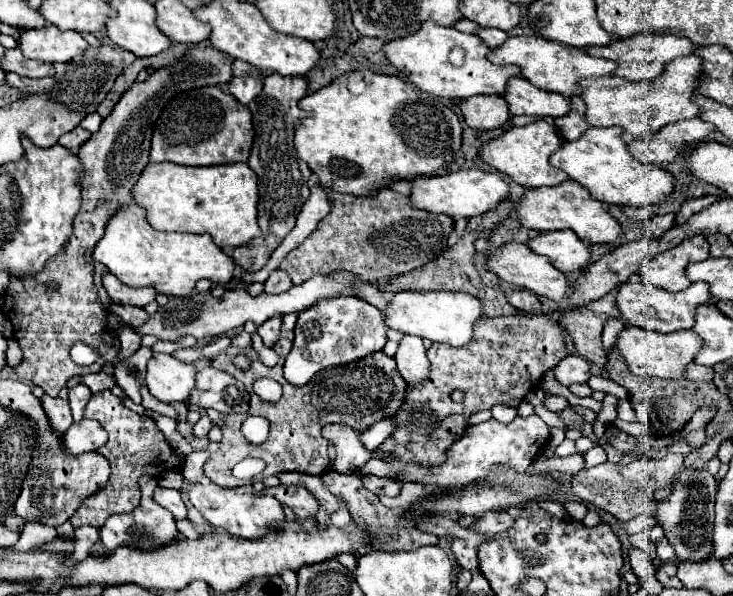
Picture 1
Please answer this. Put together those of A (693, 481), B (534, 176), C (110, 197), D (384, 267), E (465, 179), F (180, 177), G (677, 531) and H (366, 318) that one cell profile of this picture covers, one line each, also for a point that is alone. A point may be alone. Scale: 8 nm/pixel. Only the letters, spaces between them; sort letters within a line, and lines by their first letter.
A G
B
C
D
E
F
H

